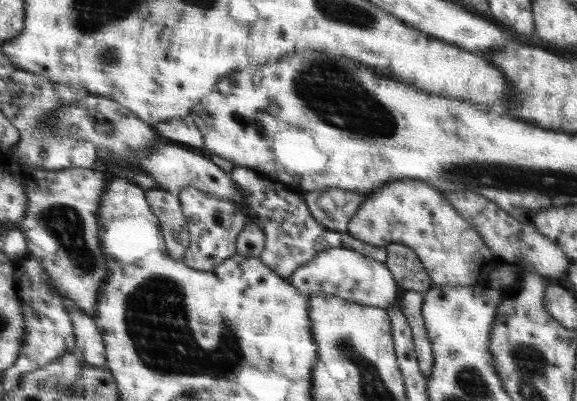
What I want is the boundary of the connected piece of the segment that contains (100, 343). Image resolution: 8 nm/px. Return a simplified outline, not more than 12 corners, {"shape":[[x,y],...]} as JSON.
{"shape":[[62,295],[74,324],[77,353],[86,363],[106,365],[104,337],[96,320]]}

